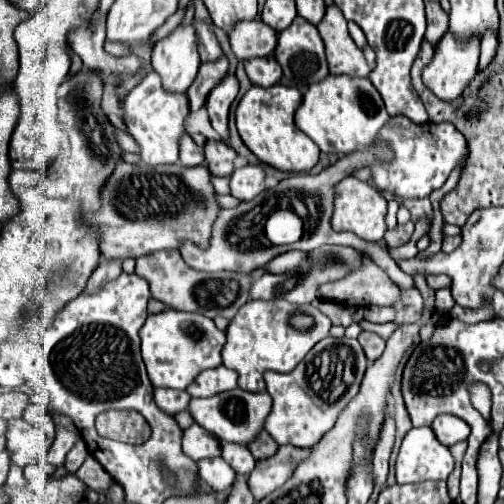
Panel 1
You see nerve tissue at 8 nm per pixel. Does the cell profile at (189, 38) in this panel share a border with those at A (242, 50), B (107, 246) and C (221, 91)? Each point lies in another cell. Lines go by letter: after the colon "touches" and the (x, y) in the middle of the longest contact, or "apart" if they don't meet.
A: apart
B: apart
C: apart

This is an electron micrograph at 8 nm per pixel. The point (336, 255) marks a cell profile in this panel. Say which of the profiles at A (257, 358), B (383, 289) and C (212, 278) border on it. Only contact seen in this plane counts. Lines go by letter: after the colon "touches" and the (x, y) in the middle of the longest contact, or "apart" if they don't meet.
A: touches (280, 299)
B: touches (342, 277)
C: touches (249, 289)

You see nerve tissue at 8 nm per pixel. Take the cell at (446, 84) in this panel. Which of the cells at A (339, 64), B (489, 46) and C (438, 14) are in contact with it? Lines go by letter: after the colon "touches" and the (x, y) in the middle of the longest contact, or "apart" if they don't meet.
A: apart
B: touches (479, 56)
C: touches (441, 39)

